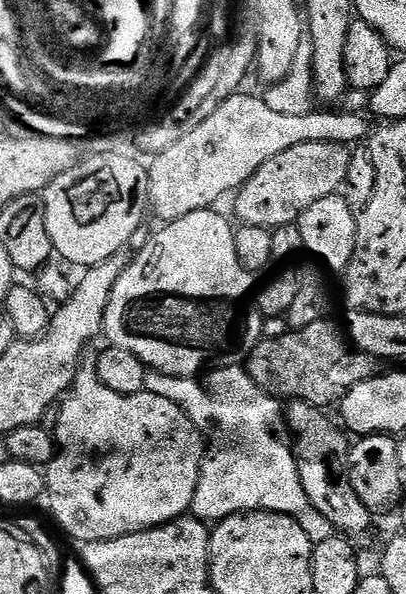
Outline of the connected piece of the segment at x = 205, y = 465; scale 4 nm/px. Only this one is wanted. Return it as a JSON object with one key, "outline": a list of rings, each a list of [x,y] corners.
{"outline":[[[225,365],[200,377],[174,377],[148,371],[145,390],[177,403],[206,442],[197,491],[190,507],[199,521],[218,523],[238,513],[280,513],[292,517],[312,543],[333,536],[329,519],[311,506],[305,487],[301,487],[284,402],[257,387],[243,365]]]}

